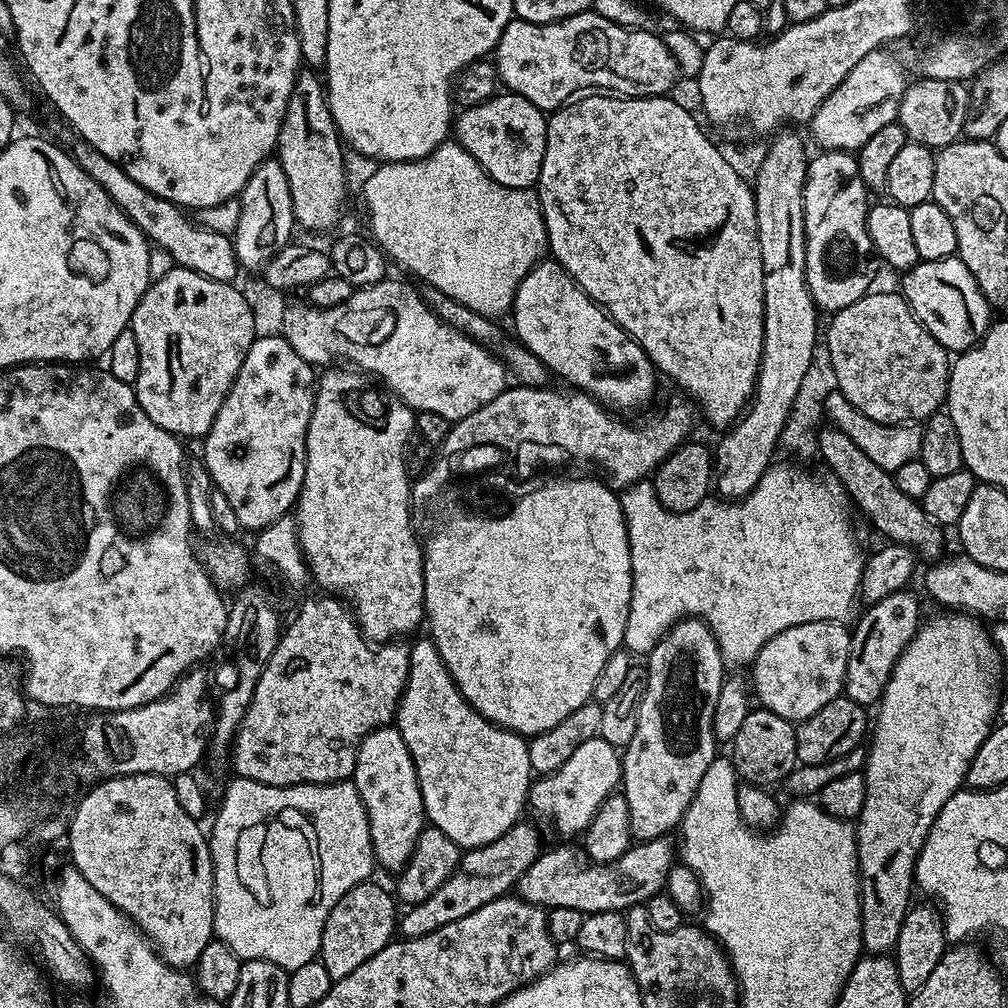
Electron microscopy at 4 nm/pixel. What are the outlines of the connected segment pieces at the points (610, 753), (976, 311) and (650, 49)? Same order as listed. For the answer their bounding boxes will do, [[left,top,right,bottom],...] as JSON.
[[528,736,622,837],[902,255,994,354],[494,10,678,114]]

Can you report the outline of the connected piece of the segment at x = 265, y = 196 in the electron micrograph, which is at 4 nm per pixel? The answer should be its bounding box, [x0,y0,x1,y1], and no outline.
[234,158,297,273]

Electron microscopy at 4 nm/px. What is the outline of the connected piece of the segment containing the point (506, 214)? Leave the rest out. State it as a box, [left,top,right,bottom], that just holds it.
[364,138,548,318]

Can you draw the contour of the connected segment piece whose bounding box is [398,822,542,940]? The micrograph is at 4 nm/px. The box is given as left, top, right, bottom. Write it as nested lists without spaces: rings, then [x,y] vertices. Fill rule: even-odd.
[[[517,822],[502,838],[494,838],[481,848],[467,849],[460,857],[460,865],[426,898],[426,902],[418,902],[407,909],[408,912],[399,917],[398,932],[401,937],[413,940],[422,938],[450,922],[458,922],[458,918],[466,918],[466,914],[474,914],[486,902],[494,902],[500,896],[507,896],[513,891],[517,881],[532,863],[538,859],[542,851],[540,832],[532,824]]]

